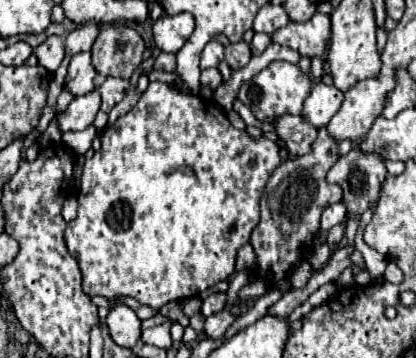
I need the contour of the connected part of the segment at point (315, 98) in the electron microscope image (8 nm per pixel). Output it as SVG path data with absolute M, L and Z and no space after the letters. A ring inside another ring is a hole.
M322 82L314 84L308 100L304 102L304 118L316 128L322 128L338 112L342 100L344 94L336 86L326 86Z

